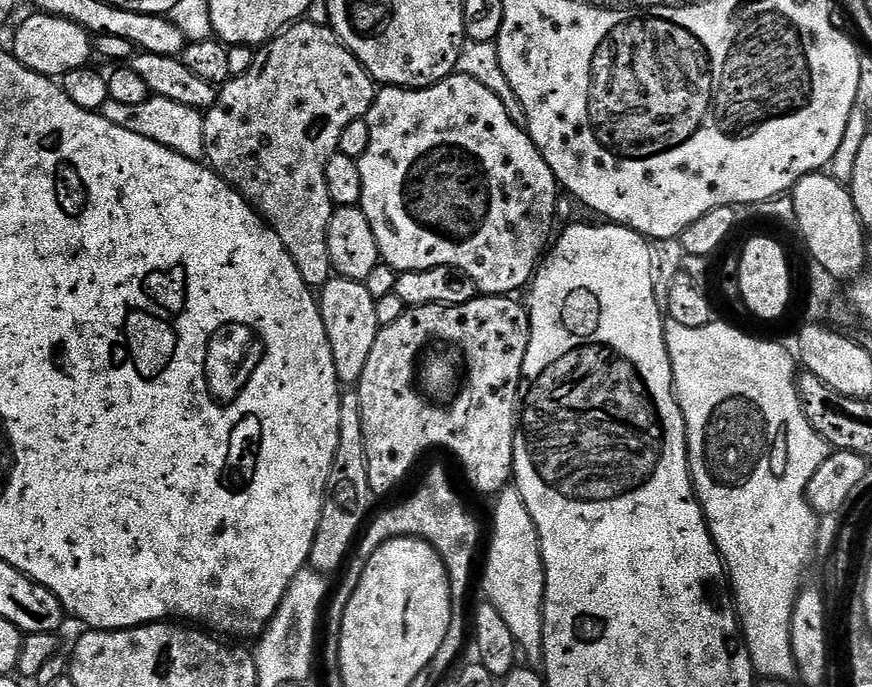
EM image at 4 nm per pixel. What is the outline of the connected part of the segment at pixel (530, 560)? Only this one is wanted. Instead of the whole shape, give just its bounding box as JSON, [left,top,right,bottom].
[484,486,544,662]

